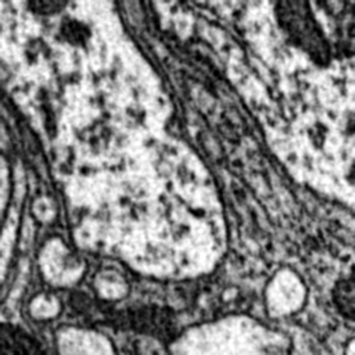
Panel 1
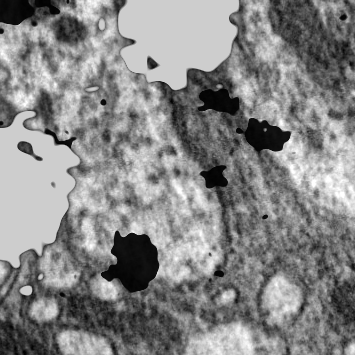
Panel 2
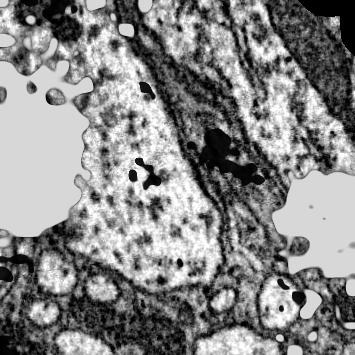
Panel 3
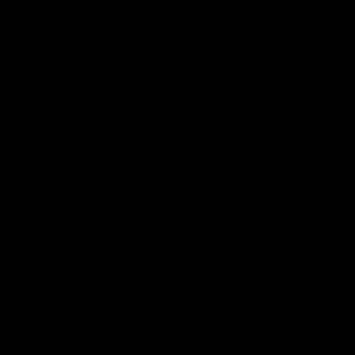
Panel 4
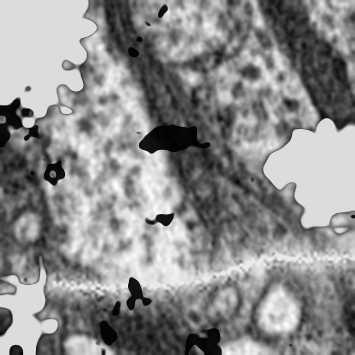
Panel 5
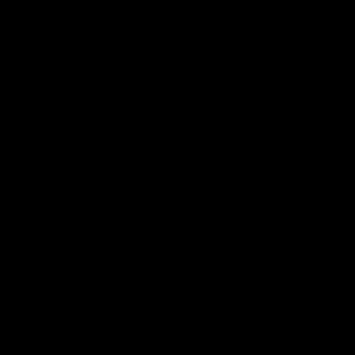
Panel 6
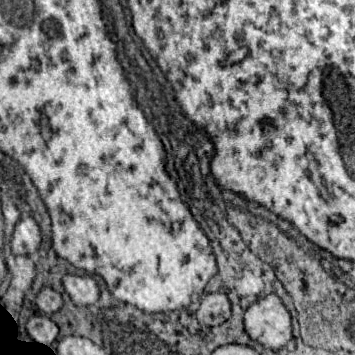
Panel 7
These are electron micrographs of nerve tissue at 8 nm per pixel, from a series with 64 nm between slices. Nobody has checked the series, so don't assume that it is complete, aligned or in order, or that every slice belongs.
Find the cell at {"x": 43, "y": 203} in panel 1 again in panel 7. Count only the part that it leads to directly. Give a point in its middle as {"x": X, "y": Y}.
{"x": 27, "y": 236}

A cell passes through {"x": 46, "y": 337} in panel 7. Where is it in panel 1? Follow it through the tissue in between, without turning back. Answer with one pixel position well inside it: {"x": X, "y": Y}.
{"x": 45, "y": 307}

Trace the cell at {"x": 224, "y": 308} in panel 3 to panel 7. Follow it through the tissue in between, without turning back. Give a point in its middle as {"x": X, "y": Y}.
{"x": 215, "y": 310}

